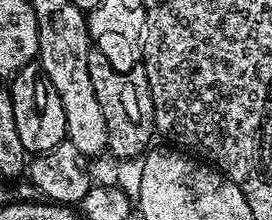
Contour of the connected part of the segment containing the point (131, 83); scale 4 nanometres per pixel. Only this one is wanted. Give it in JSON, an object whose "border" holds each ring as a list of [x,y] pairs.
{"border":[[[91,48],[88,55],[88,79],[92,79],[92,91],[96,95],[96,103],[100,103],[100,111],[104,111],[104,123],[108,131],[106,148],[114,159],[142,157],[151,148],[150,136],[155,136],[154,104],[152,91],[148,87],[145,68],[139,67],[121,73],[100,55],[100,51]]]}

